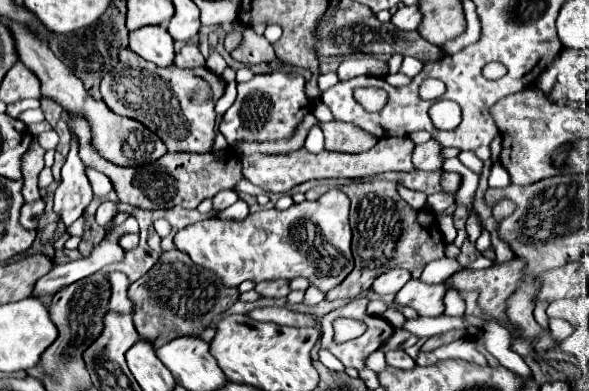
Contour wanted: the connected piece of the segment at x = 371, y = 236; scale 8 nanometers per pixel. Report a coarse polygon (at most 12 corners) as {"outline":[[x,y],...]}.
{"outline":[[352,182],[356,266],[326,294],[356,298],[376,276],[418,278],[444,256],[434,214],[396,182]]}

